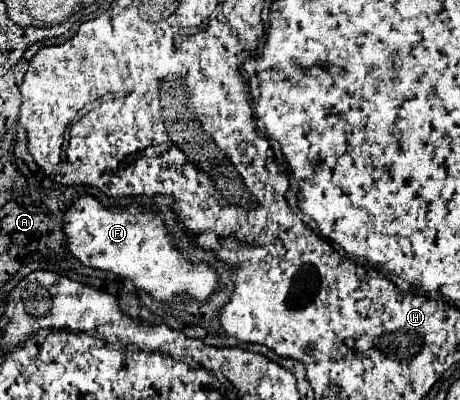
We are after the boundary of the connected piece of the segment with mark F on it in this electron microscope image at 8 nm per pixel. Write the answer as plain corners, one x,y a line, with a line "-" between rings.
84,195
64,215
70,253
86,267
112,271
144,289
158,301
168,301
176,293
188,293
196,301
206,301
218,289
218,275
206,265
192,265
174,249
162,219
152,213
140,213
140,205
128,209
106,209
100,201

